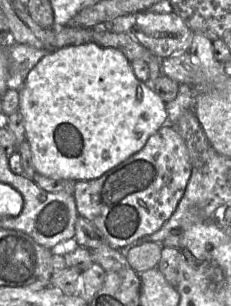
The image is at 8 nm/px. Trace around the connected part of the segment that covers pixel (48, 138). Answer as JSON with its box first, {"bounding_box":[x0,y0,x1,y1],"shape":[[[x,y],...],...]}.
{"bounding_box":[19,43,168,180],"shape":[[[87,43],[78,46],[66,46],[51,51],[50,54],[41,60],[31,69],[19,91],[19,108],[21,112],[26,133],[26,140],[29,143],[32,153],[32,160],[36,172],[51,178],[64,178],[72,180],[92,180],[101,177],[103,174],[140,151],[151,135],[164,126],[168,117],[166,102],[150,89],[146,83],[139,80],[134,74],[131,62],[118,49],[104,47],[96,43]]]}

